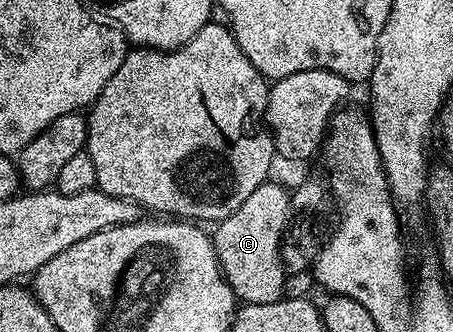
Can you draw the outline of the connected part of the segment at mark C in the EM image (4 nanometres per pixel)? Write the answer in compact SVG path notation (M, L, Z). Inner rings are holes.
M272 184L259 185L254 191L254 195L250 195L250 199L246 199L246 203L242 203L242 207L238 211L234 211L226 220L219 222L215 226L216 233L211 234L212 245L216 249L220 269L224 273L225 279L230 283L236 298L245 305L274 303L281 300L286 293L284 290L286 266L284 260L280 258L280 247L286 237L284 228L288 225L288 219L290 220L290 193L288 189L284 190L282 186Z

